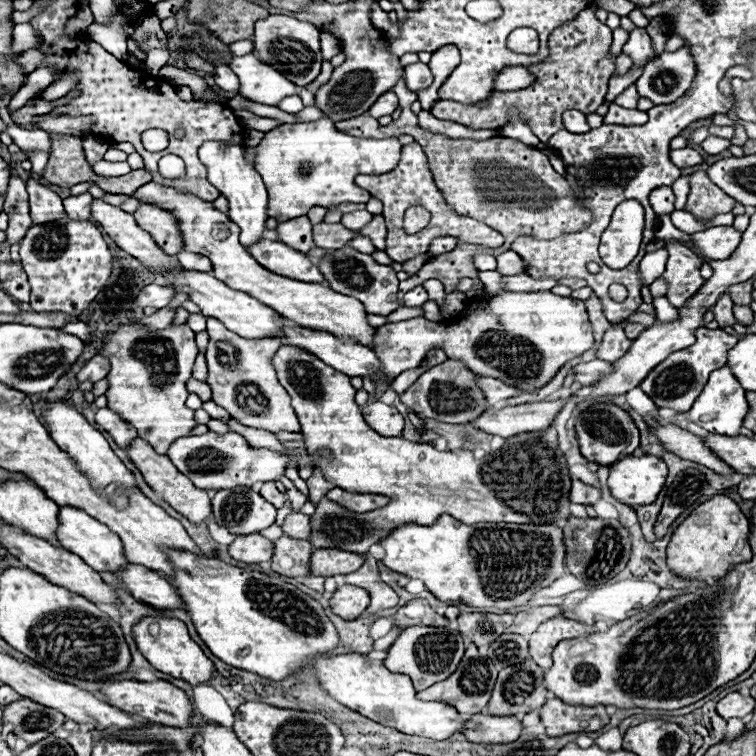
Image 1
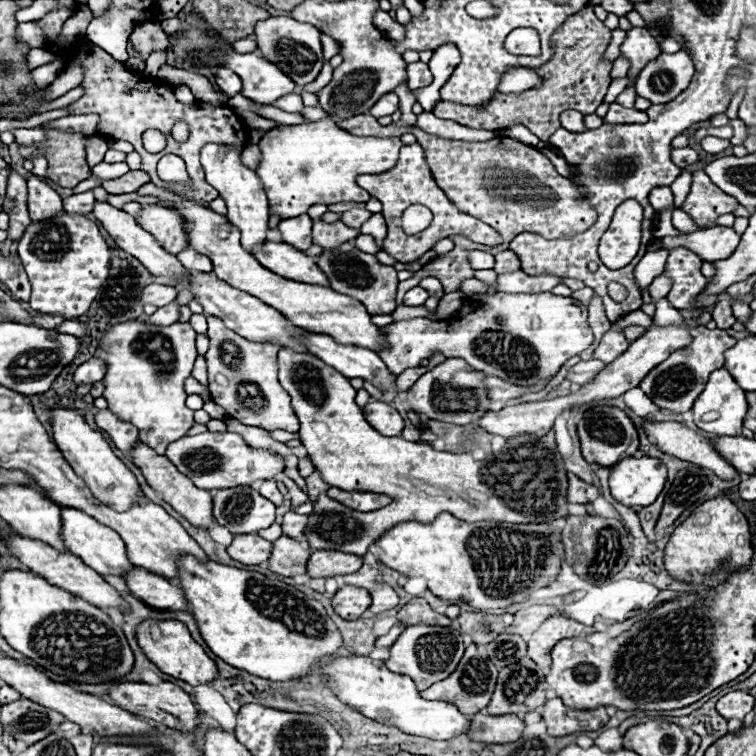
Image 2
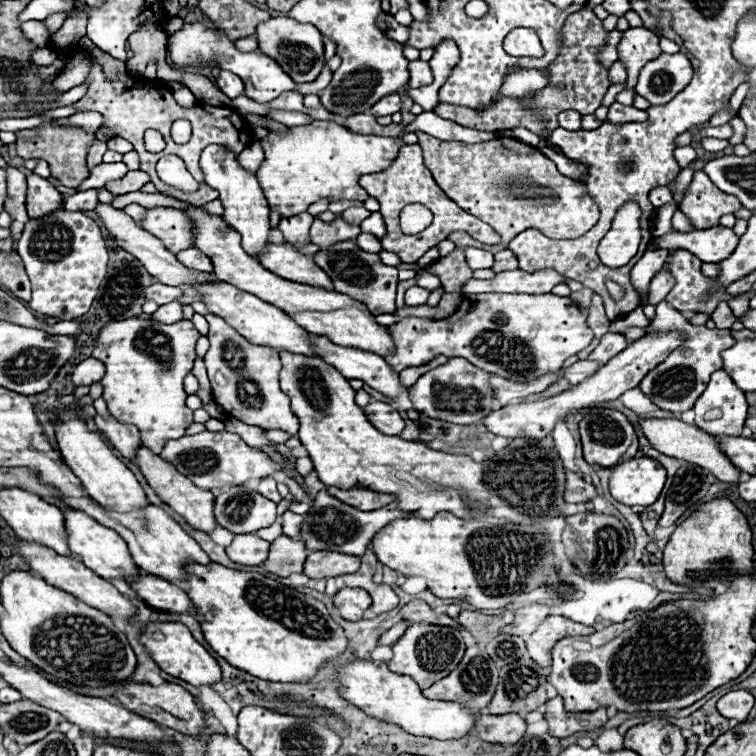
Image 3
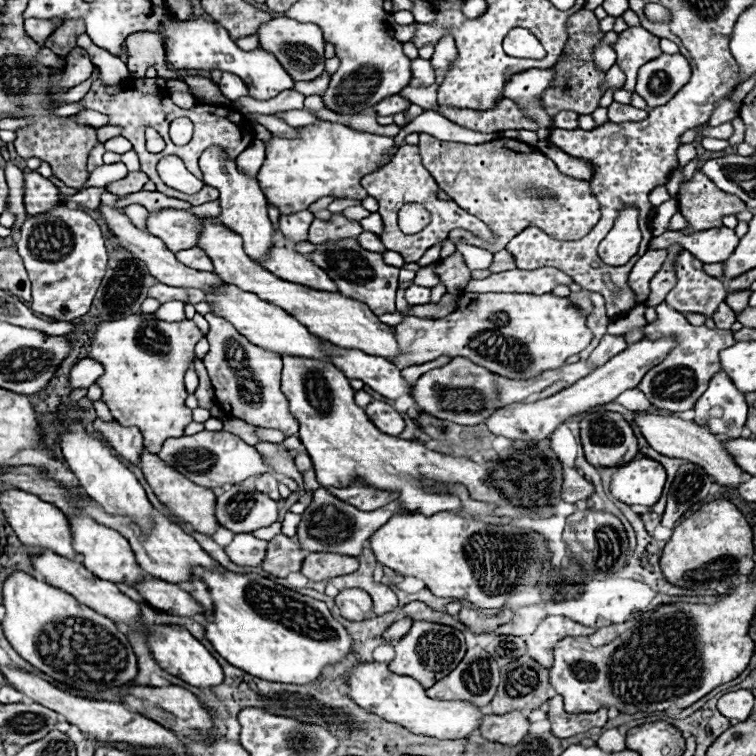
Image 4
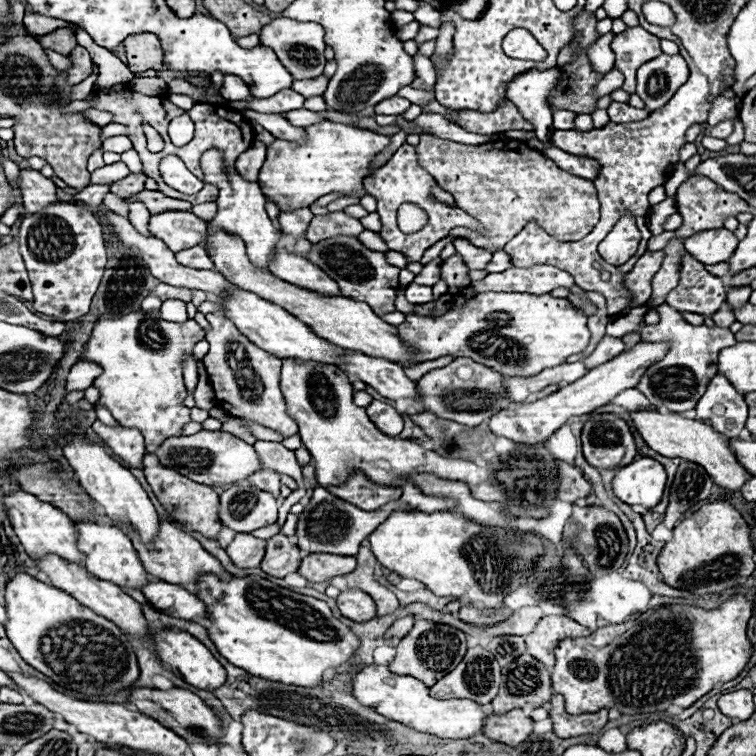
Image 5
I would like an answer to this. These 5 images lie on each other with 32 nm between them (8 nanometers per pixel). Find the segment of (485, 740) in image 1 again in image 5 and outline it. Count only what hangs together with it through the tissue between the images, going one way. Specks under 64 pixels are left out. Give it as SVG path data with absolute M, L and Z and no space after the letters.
M514 708L502 716L492 714L484 726L484 734L488 738L494 738L508 746L518 746L526 742L532 730L534 730L534 720L526 716L520 708Z

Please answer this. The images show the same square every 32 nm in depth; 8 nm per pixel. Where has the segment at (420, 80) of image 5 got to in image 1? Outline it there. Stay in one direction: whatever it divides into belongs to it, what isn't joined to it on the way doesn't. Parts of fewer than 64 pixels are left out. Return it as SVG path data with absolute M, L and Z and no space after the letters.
M416 62L404 68L405 82L413 92L426 89L433 82L433 74L424 62Z

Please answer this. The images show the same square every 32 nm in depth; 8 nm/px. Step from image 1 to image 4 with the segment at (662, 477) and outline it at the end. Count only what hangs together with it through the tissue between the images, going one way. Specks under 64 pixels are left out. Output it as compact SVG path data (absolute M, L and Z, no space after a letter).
M636 458L616 468L610 490L620 502L626 502L630 506L642 504L650 508L662 496L664 484L666 470L660 462L654 462L652 458Z

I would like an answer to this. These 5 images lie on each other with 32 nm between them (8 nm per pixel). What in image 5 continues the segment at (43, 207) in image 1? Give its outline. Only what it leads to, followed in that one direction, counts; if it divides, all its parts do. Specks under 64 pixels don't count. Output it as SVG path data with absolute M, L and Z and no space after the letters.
M20 168L18 186L22 190L22 206L26 214L42 210L42 206L48 206L56 198L56 184L32 168Z

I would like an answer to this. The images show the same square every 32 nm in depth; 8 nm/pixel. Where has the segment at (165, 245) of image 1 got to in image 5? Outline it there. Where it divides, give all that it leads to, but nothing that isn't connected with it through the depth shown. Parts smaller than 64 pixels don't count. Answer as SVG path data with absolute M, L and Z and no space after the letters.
M170 210L154 214L150 218L150 232L156 238L162 238L170 250L180 252L200 244L206 236L206 222L192 212Z

